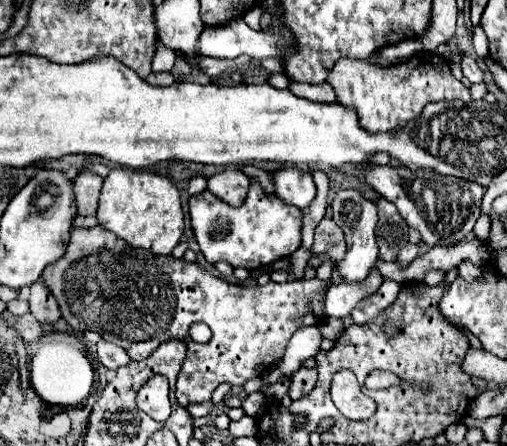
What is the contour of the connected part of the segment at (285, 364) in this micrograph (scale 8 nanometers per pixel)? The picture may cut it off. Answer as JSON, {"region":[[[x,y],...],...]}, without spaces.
{"region":[[[315,325],[297,329],[285,349],[283,359],[263,375],[263,383],[273,385],[281,375],[295,373],[304,361],[314,358],[319,353],[321,341],[323,341],[321,331]]]}

